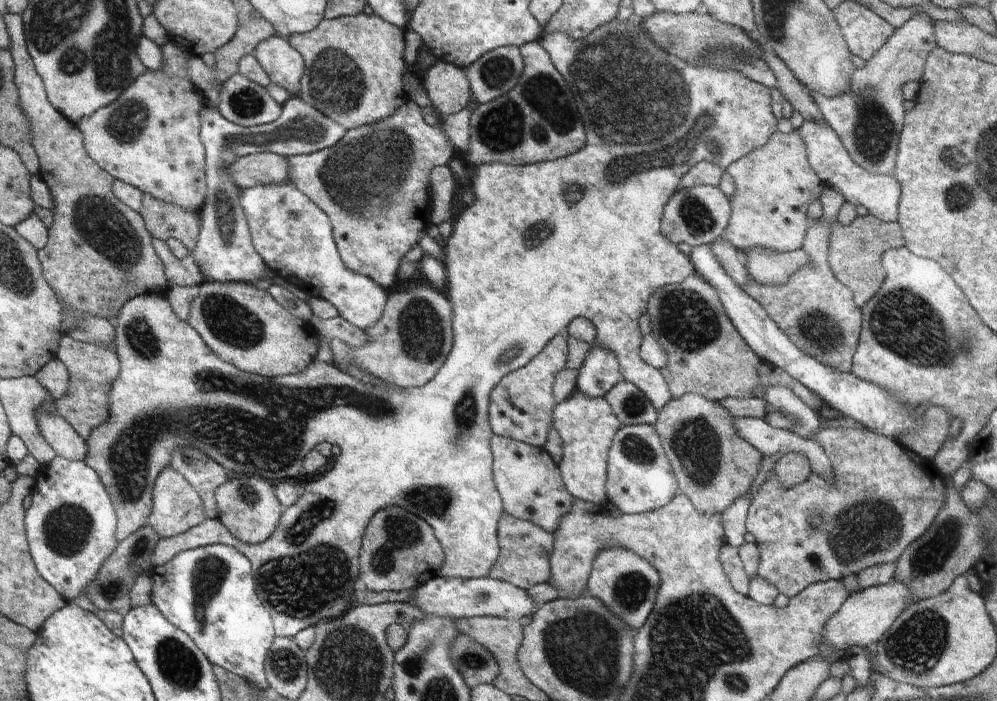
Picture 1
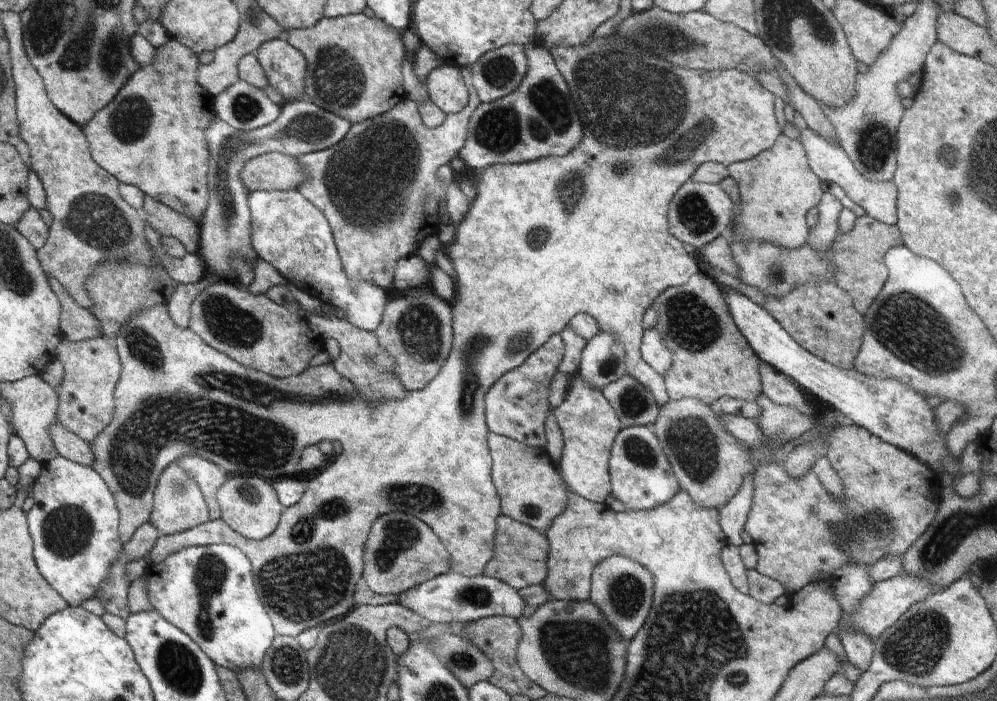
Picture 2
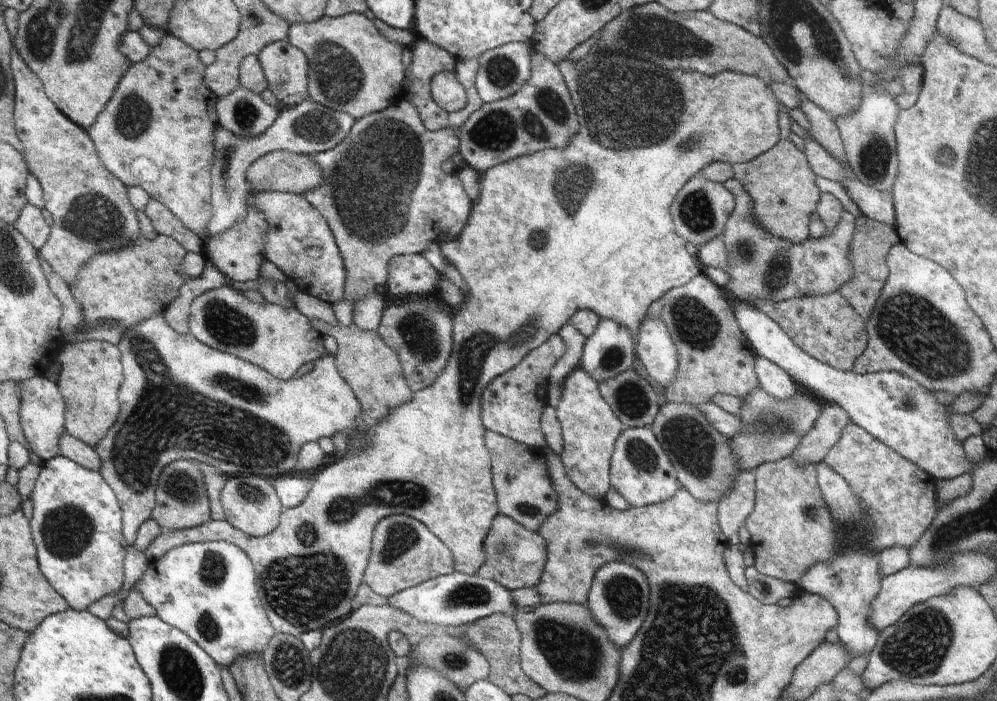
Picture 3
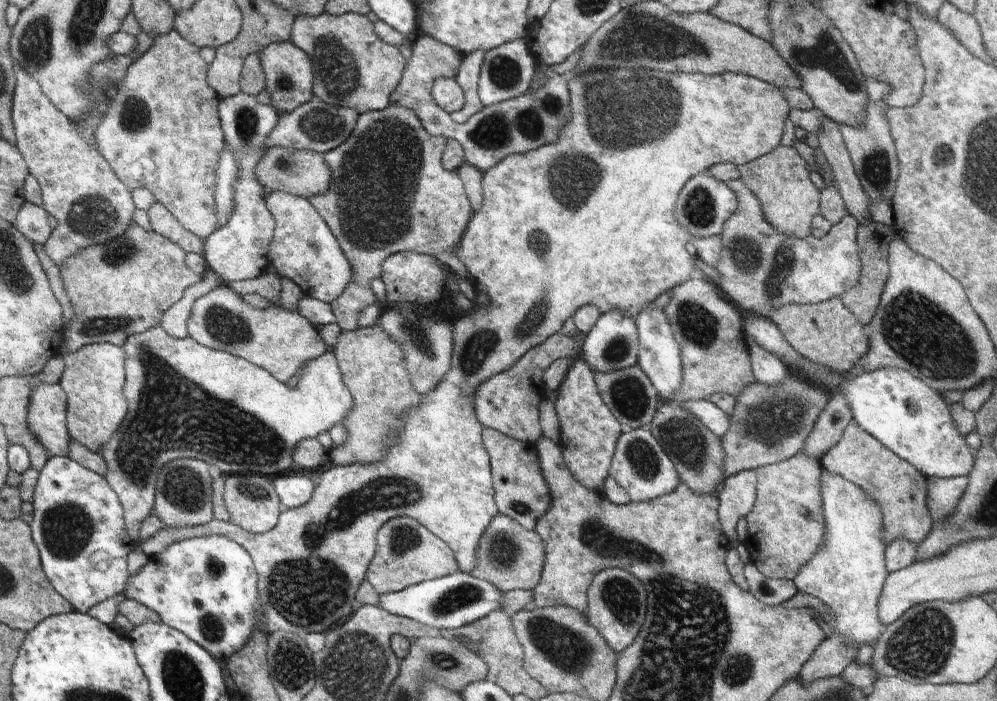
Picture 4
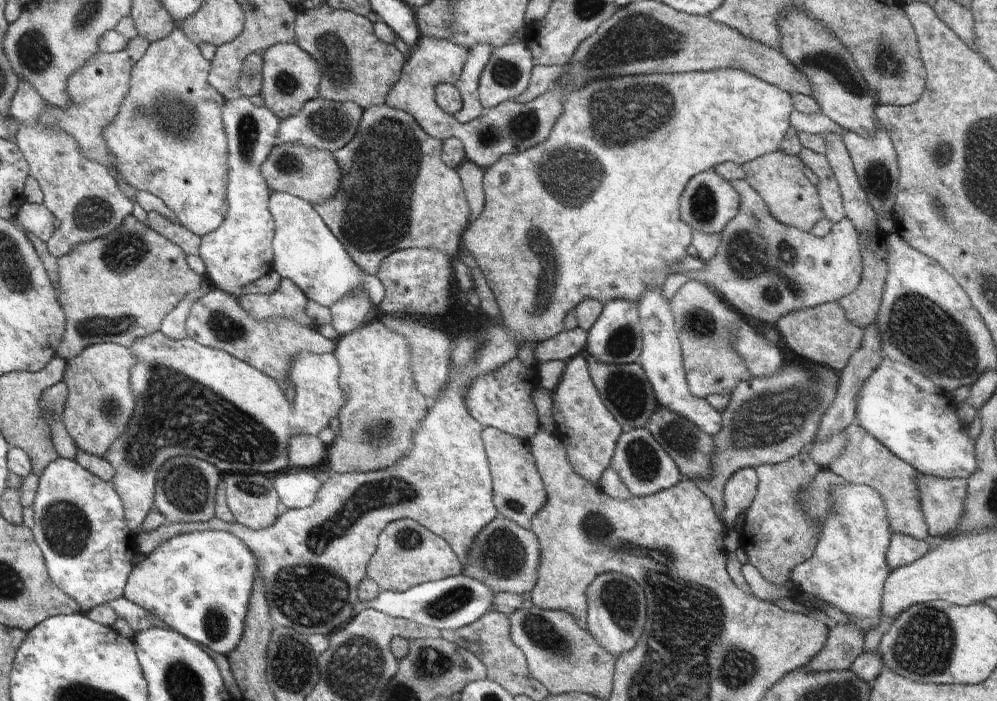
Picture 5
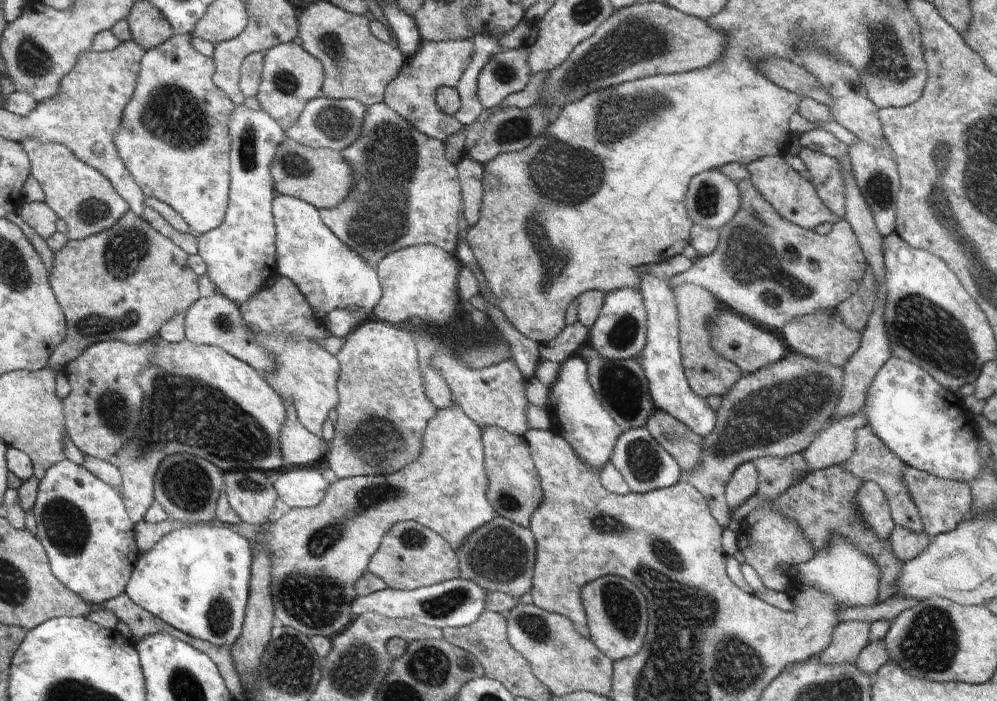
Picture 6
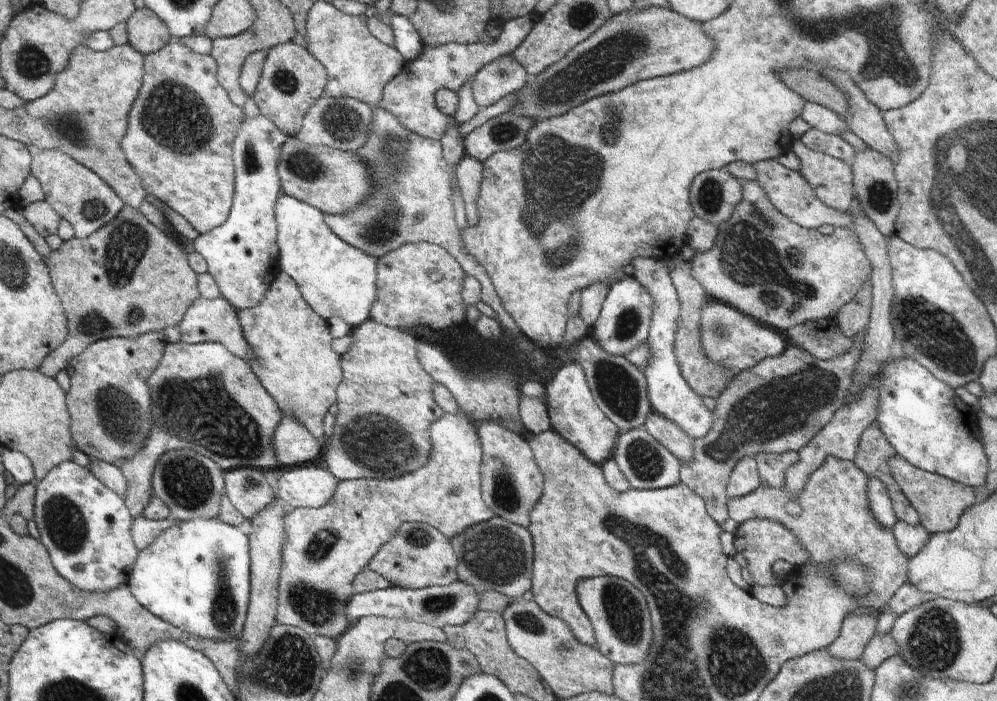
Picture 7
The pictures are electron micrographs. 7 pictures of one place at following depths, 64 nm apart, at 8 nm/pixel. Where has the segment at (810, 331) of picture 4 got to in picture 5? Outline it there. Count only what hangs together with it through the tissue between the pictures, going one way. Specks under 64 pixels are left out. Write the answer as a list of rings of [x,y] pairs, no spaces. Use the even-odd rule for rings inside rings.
[[[839,302],[794,311],[780,317],[775,328],[799,358],[840,372],[863,342],[864,330],[852,324]]]

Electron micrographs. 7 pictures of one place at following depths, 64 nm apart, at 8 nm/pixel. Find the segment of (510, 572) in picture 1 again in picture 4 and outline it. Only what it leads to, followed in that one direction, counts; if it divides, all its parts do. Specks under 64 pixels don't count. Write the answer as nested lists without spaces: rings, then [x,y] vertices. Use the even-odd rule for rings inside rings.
[[[498,514],[478,541],[476,566],[469,573],[493,584],[502,593],[531,591],[540,582],[545,563],[544,545],[536,531],[526,530],[510,517]]]

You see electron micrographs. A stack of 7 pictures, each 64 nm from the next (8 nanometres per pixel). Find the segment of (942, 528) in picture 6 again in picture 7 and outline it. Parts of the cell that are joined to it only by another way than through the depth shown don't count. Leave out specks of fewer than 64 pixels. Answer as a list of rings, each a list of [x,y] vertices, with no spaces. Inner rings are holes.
[[[896,454],[891,460],[888,460],[887,466],[894,481],[899,485],[900,490],[919,515],[921,526],[931,535],[951,532],[956,529],[960,516],[970,506],[976,505],[979,500],[977,490],[972,489],[970,486],[918,469],[903,460],[900,455]]]

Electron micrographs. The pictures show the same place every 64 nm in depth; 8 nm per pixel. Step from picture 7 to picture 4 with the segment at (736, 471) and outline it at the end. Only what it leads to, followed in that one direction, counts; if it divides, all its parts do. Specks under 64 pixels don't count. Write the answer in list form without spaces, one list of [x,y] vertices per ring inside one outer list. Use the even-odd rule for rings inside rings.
[[[743,470],[726,477],[717,496],[717,513],[726,541],[737,538],[736,523],[752,509],[757,495],[757,476],[753,470]]]

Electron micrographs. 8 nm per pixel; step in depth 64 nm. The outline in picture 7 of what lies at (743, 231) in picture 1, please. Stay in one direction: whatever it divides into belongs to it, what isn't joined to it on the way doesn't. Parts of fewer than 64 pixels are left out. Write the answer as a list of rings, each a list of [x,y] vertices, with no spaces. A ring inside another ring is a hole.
[[[776,159],[759,161],[753,166],[757,173],[755,182],[760,184],[761,190],[766,194],[774,208],[792,223],[813,230],[829,224],[834,227],[850,228],[854,231],[854,218],[852,218],[850,211],[838,212],[838,210],[833,210],[823,204],[799,172],[786,169]]]

